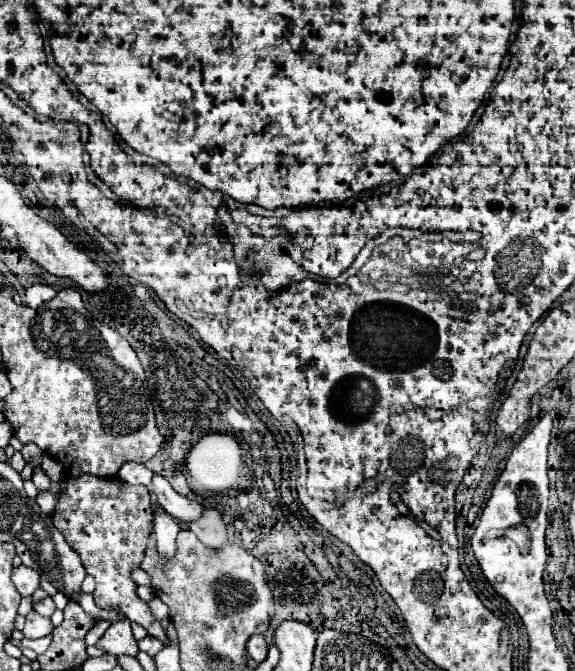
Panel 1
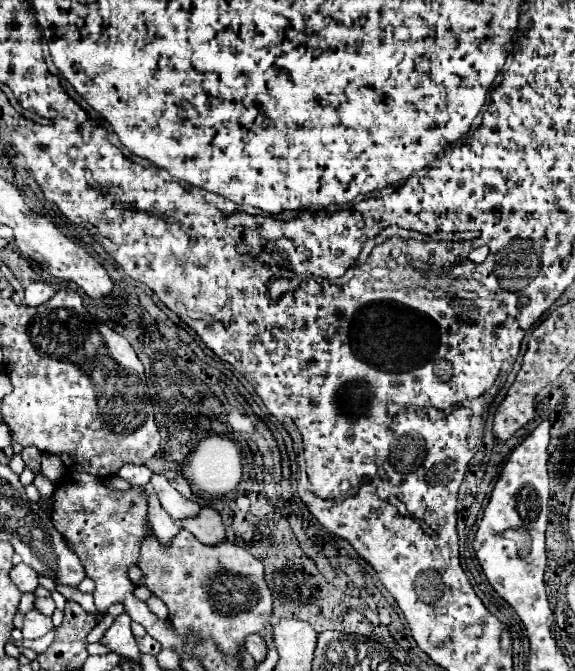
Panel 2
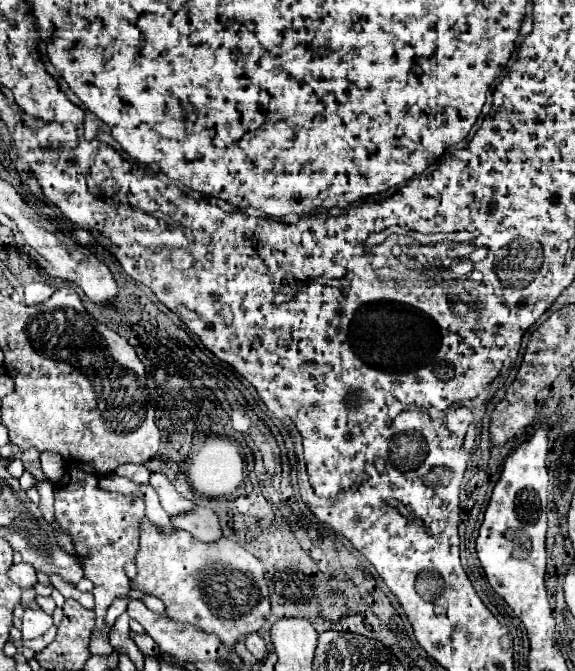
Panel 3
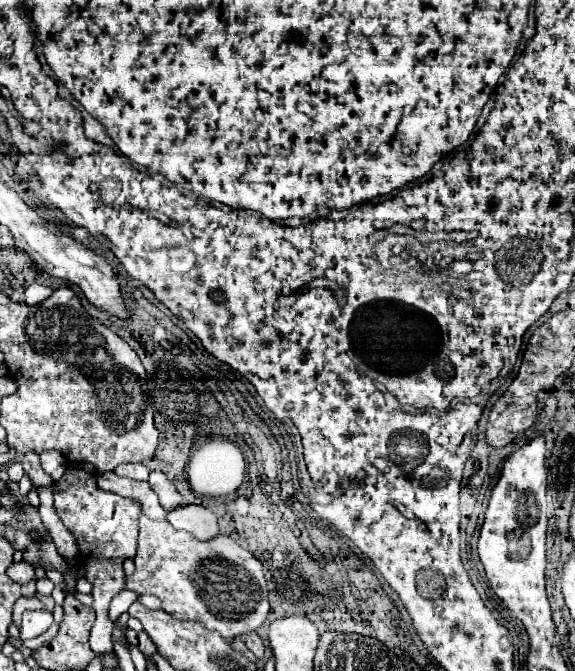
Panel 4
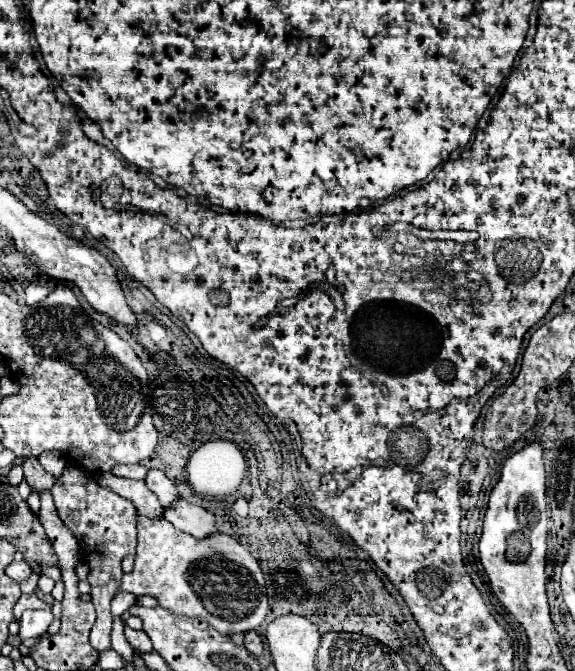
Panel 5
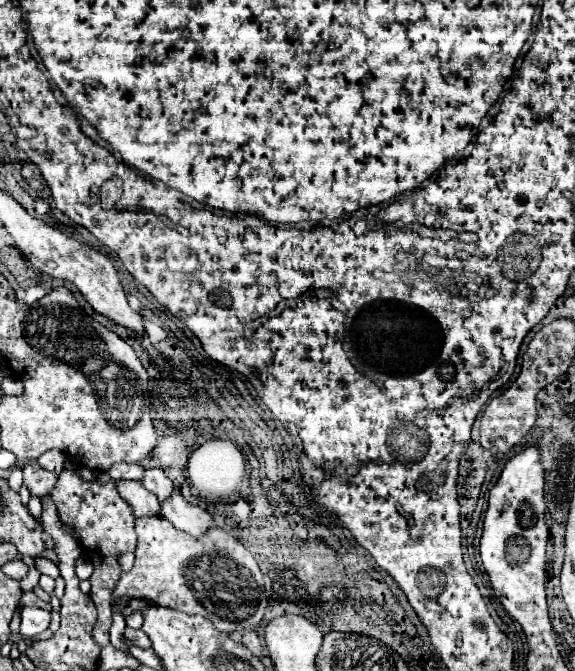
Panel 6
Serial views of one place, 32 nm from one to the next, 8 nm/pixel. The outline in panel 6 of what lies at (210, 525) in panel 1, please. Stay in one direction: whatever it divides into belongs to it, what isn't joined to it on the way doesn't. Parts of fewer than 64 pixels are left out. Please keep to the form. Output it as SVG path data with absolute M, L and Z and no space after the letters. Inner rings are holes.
M174 490L170 500L162 502L162 516L170 520L178 530L192 536L202 536L208 532L208 528L214 528L212 514L200 506L188 504L178 490Z

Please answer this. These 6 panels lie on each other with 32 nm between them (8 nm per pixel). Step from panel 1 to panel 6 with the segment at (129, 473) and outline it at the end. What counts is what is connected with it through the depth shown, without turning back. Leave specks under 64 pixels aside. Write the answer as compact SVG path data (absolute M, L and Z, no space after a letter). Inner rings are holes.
M120 462L120 464L114 464L108 474L116 480L142 480L144 476L144 468L140 464L126 464L126 462Z

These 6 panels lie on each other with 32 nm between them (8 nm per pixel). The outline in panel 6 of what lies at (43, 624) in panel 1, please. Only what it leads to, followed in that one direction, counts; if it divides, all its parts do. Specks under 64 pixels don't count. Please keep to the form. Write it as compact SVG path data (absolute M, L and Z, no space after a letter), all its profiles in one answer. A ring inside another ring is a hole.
M24 608L22 610L22 624L20 634L22 638L32 638L48 630L50 624L50 612L44 608Z

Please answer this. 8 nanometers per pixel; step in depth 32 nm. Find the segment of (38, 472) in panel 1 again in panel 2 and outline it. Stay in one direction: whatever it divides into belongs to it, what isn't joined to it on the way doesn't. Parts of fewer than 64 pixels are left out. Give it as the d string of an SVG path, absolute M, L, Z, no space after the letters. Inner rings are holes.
M42 472L34 476L34 486L40 490L40 494L42 494L42 496L52 496L52 492L54 492L52 482L50 482Z

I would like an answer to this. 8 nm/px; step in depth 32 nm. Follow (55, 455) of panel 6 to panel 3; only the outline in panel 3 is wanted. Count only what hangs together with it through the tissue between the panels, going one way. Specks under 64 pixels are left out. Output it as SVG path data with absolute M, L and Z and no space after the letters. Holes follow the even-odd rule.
M42 452L40 458L42 458L42 472L44 472L44 476L48 476L48 480L52 484L56 484L56 480L60 480L62 474L66 472L66 464L64 464L62 456L56 454L56 452Z

